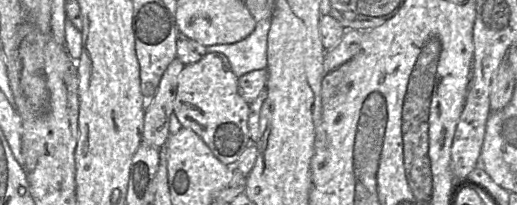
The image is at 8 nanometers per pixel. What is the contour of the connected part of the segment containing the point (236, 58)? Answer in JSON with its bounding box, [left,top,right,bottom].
[206,19,271,77]

